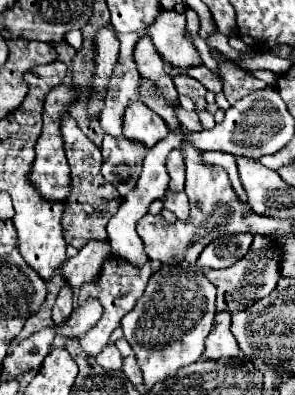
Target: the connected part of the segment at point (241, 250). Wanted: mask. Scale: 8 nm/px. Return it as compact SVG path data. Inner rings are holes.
M223 235L203 249L199 255L199 267L205 269L225 269L243 259L251 247L253 235Z

